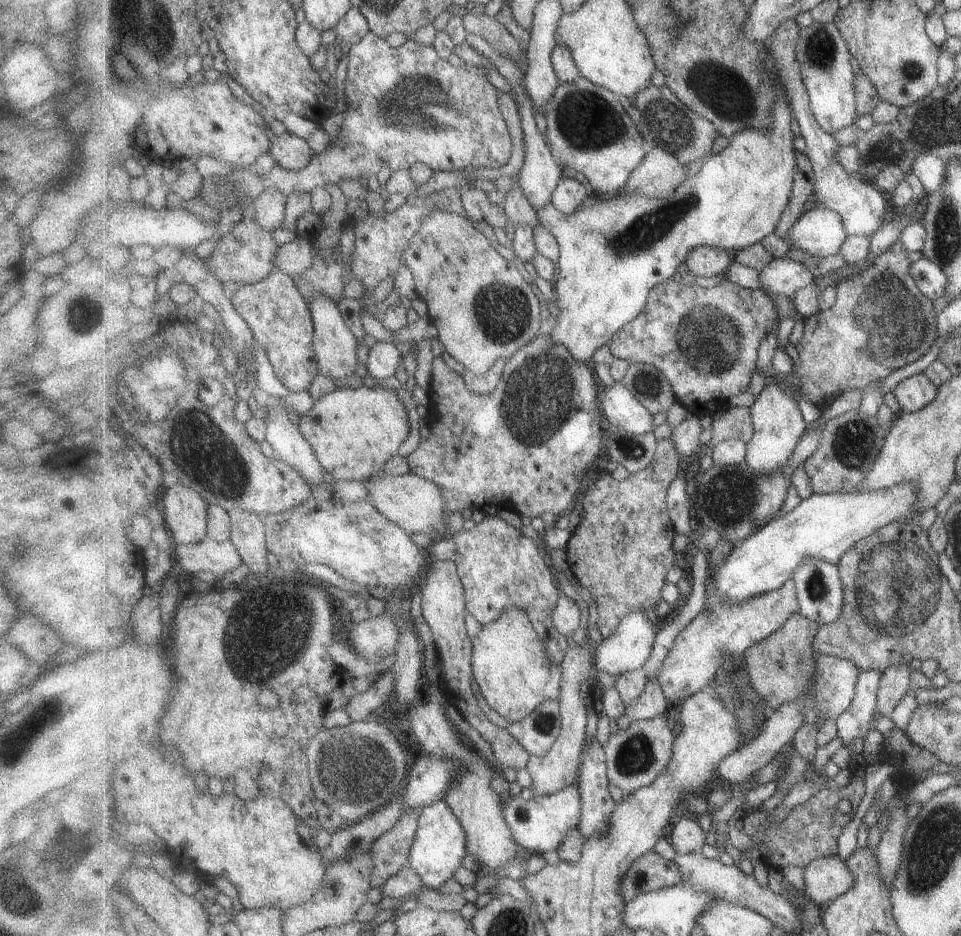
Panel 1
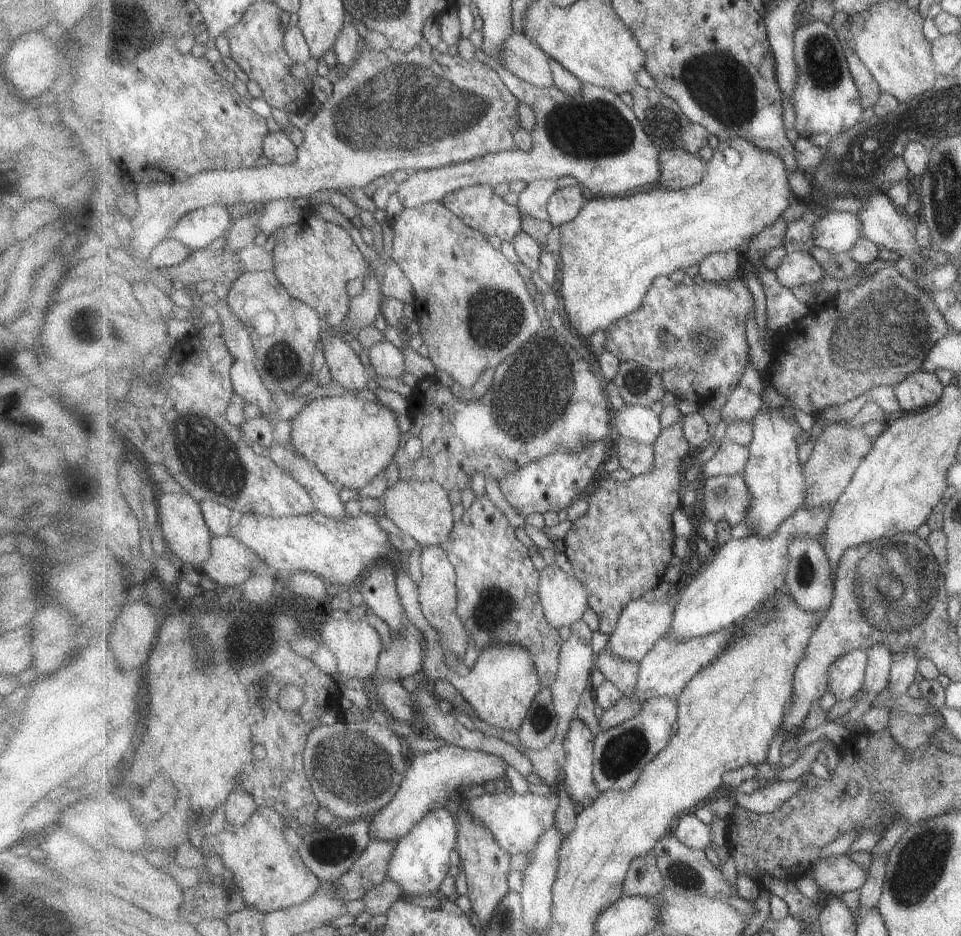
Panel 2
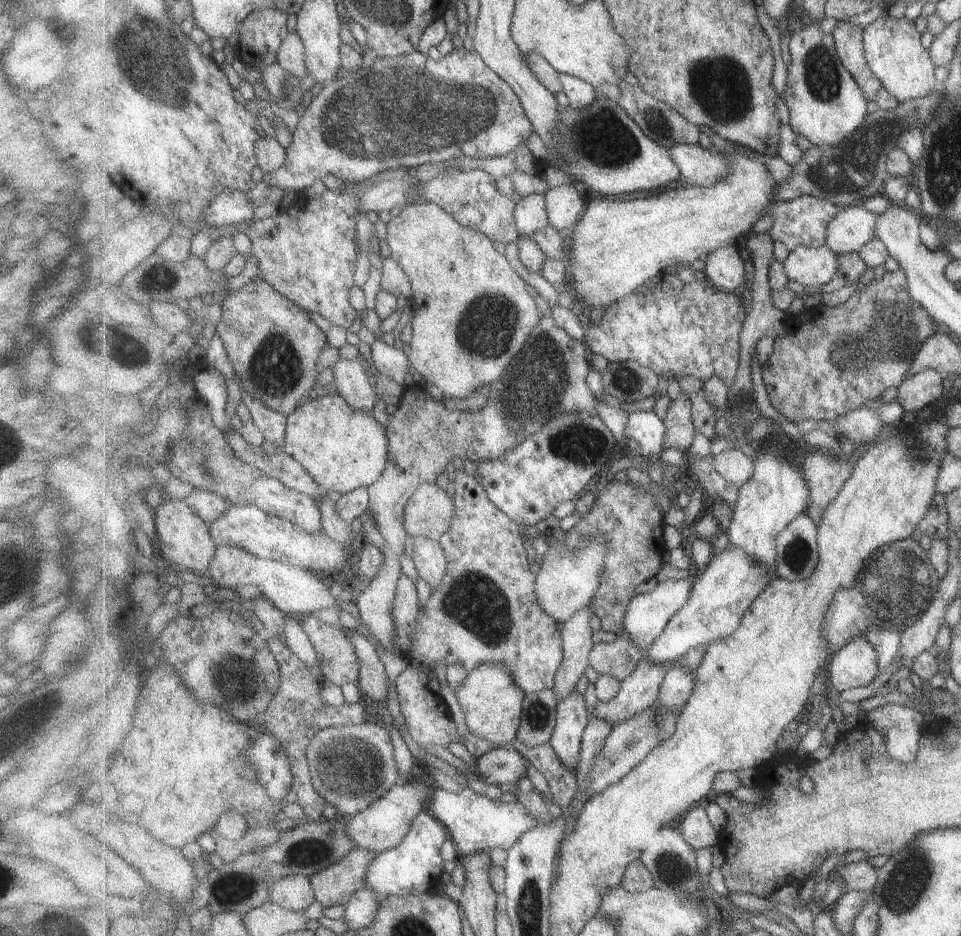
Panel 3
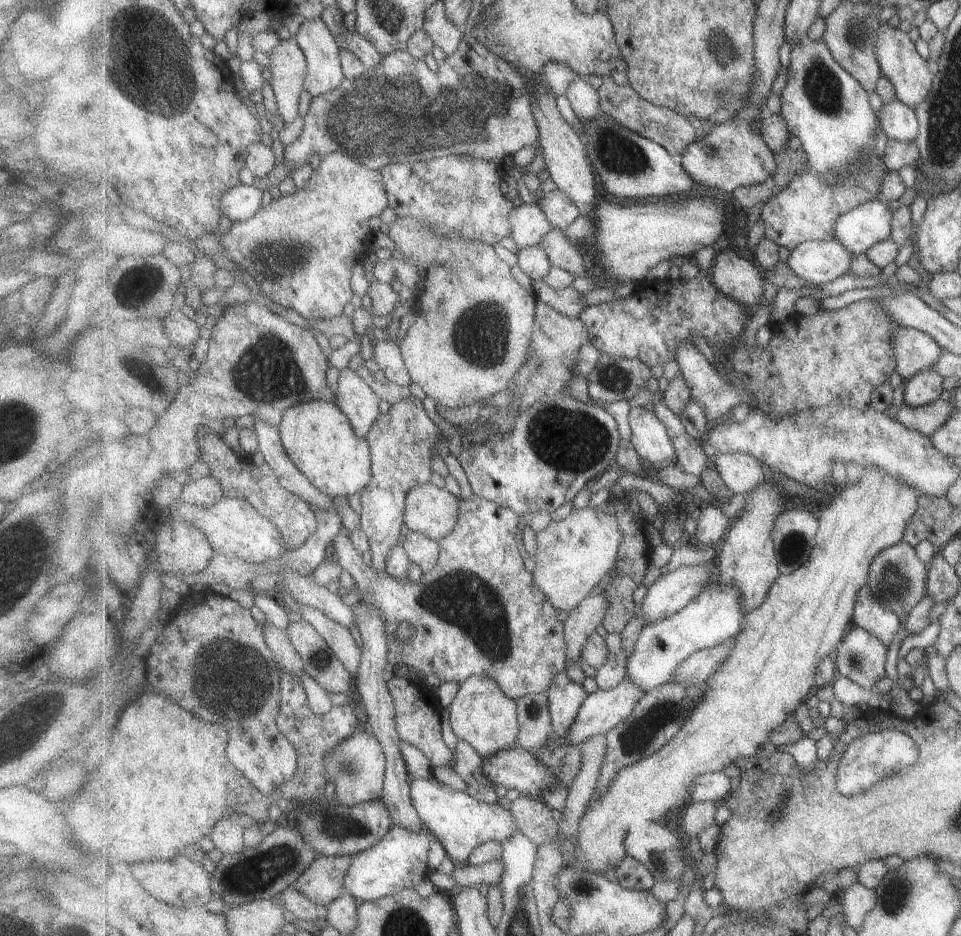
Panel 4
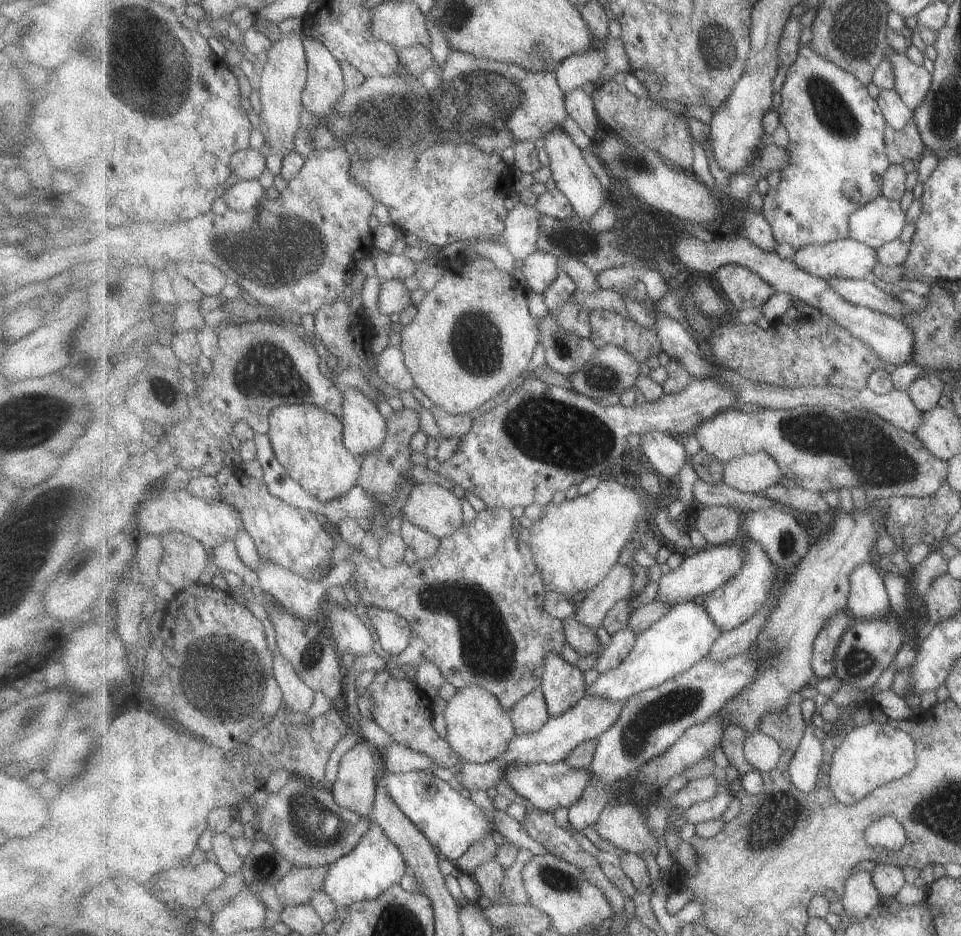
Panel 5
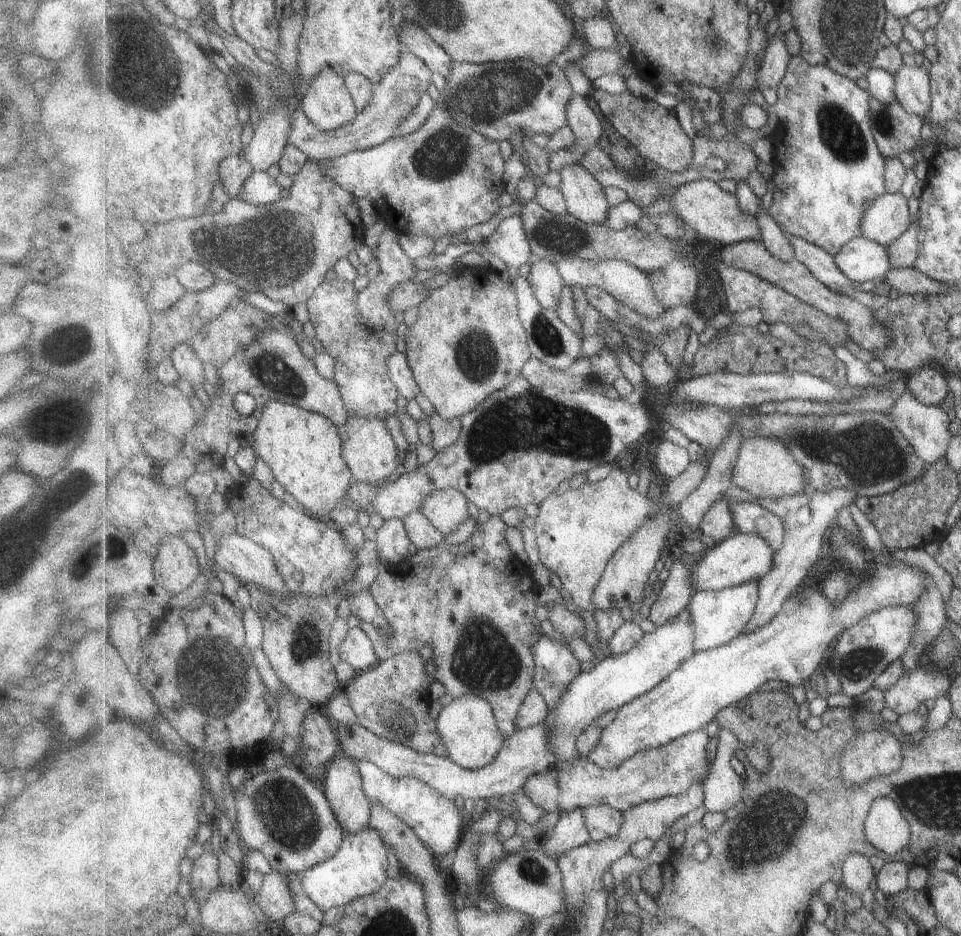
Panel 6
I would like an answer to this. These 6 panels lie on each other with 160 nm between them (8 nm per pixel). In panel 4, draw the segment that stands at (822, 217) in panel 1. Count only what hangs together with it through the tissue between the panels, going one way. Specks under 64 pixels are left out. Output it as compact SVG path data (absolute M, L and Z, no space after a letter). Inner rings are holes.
M873 198L846 212L836 224L836 238L853 255L866 253L875 243L887 240L892 234L891 205Z

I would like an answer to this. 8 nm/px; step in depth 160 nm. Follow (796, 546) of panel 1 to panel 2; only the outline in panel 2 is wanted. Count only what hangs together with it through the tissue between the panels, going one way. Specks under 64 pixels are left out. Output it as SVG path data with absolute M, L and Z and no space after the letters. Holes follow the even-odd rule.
M805 502L797 514L784 520L779 530L767 538L752 534L725 543L712 561L703 566L699 574L682 590L682 597L675 605L669 635L684 641L723 631L743 620L780 590L785 590L792 540L801 535L821 543L833 509L834 505L809 508Z

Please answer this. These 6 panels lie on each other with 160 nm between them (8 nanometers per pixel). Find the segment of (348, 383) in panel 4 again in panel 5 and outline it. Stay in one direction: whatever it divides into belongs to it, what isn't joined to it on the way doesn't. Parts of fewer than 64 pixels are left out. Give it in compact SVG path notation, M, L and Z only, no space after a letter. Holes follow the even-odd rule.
M356 387L344 389L344 445L356 455L376 451L382 447L388 436L388 419L379 412L375 401L370 400L361 390Z

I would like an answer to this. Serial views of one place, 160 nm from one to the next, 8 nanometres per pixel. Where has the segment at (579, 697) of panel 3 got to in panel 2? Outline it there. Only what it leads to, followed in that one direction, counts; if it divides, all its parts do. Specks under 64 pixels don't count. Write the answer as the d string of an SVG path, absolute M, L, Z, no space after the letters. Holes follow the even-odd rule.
M576 716L564 740L566 763L563 782L576 806L582 809L591 806L603 793L594 779L595 739L596 734Z

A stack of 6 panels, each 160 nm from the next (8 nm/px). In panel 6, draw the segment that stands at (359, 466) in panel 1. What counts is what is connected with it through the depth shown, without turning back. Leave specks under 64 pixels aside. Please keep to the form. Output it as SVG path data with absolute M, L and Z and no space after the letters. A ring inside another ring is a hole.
M271 400L263 408L260 426L256 428L253 436L256 440L254 444L256 453L273 469L275 478L288 490L294 500L302 504L305 512L309 512L318 518L328 519L331 510L335 510L335 506L338 506L340 501L344 499L349 487L352 486L352 469L349 468L349 465L344 459L343 438L340 435L340 428L332 420L329 420L329 417L323 416L322 414L302 409L294 404Z

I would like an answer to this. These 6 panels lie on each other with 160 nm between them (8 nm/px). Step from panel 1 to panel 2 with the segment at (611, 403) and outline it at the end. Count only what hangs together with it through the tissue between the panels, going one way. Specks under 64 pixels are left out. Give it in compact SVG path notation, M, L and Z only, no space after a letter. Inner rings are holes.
M627 405L613 411L612 424L619 434L643 445L654 444L663 426L655 410L643 405Z

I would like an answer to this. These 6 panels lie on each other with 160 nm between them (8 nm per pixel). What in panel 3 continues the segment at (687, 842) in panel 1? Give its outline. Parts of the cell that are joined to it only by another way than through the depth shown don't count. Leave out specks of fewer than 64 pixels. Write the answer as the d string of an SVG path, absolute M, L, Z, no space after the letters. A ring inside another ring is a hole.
M704 804L693 807L683 816L680 831L686 841L696 850L718 845L720 839L720 833L713 828L713 824L707 818Z

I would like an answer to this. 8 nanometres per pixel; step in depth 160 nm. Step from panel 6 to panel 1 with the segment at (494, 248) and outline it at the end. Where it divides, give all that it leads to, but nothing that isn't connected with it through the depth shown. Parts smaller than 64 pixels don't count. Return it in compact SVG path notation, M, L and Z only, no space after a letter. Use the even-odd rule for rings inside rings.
M468 32L466 41L469 42L479 54L485 54L485 56L491 60L493 67L496 70L499 70L501 74L509 80L509 84L513 86L513 94L515 94L514 100L516 101L519 113L521 114L523 134L525 134L525 150L527 150L525 162L519 173L520 188L523 190L523 194L525 194L527 200L529 200L529 203L535 210L537 210L549 204L549 202L552 202L553 192L559 185L559 182L564 178L564 170L560 166L557 166L555 158L551 156L551 150L549 150L549 146L547 146L545 136L543 136L543 132L541 132L539 126L537 126L537 120L535 120L535 108L533 108L533 104L531 104L530 96L527 96L528 89L525 84L526 70L523 70L523 68L517 66L517 64L513 64L507 56L495 52L495 48L493 48L485 38L478 36L473 32Z

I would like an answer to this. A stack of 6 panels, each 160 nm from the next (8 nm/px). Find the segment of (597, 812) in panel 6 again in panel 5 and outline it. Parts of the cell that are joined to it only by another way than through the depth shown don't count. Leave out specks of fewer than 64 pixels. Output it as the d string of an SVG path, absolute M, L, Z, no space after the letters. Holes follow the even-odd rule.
M611 800L594 828L600 837L627 853L641 855L651 850L657 856L660 850L660 842L637 804Z

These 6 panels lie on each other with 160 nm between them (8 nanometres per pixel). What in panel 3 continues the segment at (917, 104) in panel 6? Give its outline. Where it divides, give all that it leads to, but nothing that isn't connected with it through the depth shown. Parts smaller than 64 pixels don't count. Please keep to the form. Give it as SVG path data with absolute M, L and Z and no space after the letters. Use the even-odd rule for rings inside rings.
M885 12L880 17L877 17L872 23L864 27L864 47L866 59L869 66L873 69L875 76L882 80L884 87L900 102L909 99L918 99L933 94L939 87L935 80L935 66L930 55L930 46L933 41L933 34L927 30L919 33L915 28L915 23L905 17L893 18Z

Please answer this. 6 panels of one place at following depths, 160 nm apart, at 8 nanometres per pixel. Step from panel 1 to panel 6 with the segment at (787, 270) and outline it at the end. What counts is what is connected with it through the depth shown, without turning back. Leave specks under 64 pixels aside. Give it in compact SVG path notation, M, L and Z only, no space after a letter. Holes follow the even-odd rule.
M863 236L850 240L835 256L837 266L851 280L856 283L867 282L874 280L882 282L885 275L892 270L892 263L888 253L888 248L881 243L869 240Z

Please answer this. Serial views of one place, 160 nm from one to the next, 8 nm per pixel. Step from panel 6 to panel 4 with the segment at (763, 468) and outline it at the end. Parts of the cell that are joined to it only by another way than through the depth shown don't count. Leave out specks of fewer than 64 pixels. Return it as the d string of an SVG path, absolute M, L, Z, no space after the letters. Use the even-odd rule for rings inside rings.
M720 453L714 459L721 478L735 494L746 495L765 482L765 470L756 456Z

